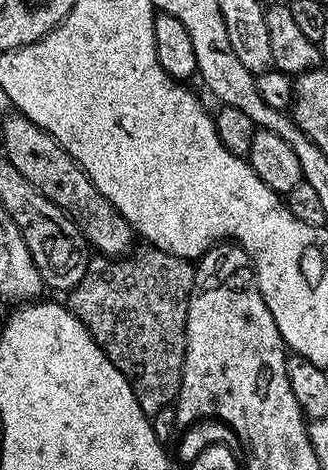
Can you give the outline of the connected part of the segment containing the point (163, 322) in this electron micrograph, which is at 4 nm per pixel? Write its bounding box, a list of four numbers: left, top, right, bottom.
[69,249,195,416]

